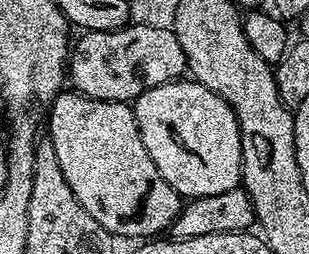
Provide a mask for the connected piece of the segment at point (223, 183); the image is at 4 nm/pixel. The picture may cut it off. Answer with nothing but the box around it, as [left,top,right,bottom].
[134,77,241,199]

